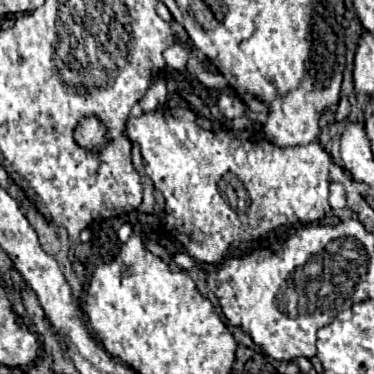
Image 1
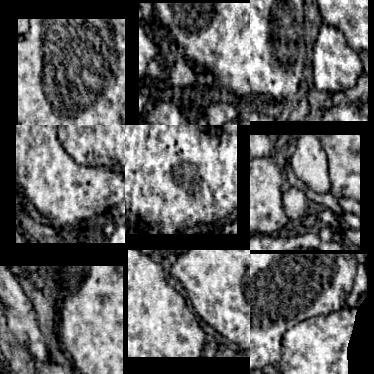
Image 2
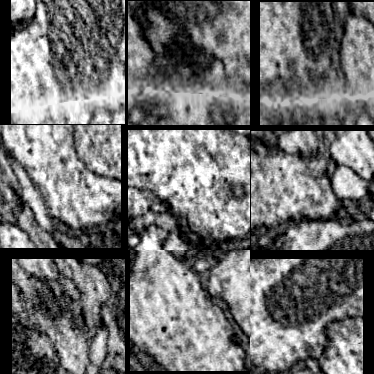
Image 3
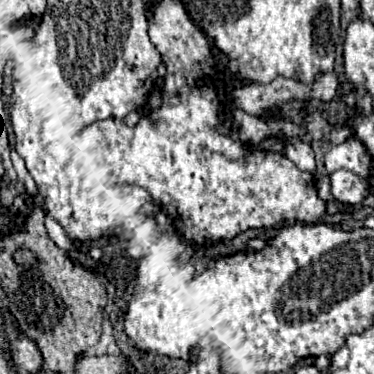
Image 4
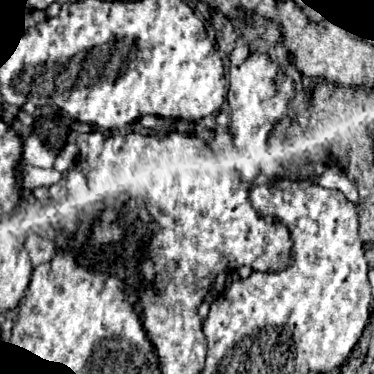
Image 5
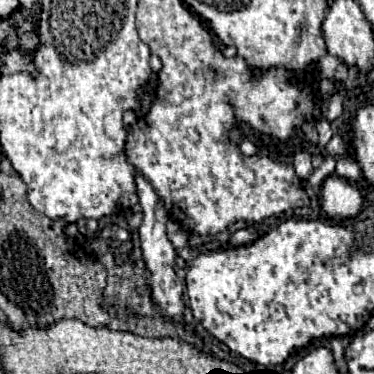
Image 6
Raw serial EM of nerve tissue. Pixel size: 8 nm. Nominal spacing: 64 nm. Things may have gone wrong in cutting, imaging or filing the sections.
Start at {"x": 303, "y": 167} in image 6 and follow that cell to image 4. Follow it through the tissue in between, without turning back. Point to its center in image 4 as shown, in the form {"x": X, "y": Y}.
{"x": 302, "y": 155}

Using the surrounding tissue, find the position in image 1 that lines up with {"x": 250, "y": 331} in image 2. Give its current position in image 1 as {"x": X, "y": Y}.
{"x": 287, "y": 323}

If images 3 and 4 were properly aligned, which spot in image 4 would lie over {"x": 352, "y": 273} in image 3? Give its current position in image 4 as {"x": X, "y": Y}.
{"x": 358, "y": 275}

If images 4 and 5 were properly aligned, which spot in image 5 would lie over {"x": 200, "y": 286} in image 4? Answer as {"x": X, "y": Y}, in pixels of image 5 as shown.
{"x": 209, "y": 97}

